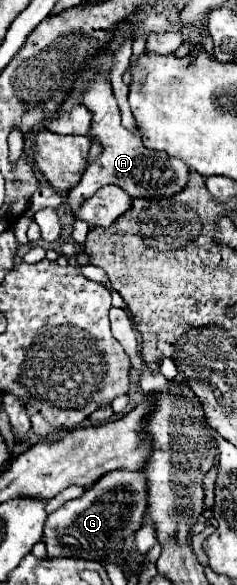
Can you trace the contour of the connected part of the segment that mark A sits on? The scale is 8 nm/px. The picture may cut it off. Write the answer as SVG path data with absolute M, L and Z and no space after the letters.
M95 77L93 83L87 87L81 103L87 109L93 111L93 127L89 131L89 137L97 139L103 145L103 153L95 163L91 163L87 167L87 171L81 177L81 181L69 191L67 201L63 205L65 213L73 215L87 199L91 199L91 195L99 187L103 187L107 183L123 187L131 197L155 197L155 195L169 197L169 195L179 193L185 187L187 177L189 177L189 167L185 167L183 161L179 161L175 157L169 157L167 153L159 153L159 151L147 149L137 135L129 133L121 125L119 107L115 103L115 97L113 97L109 81L105 81L103 77Z

